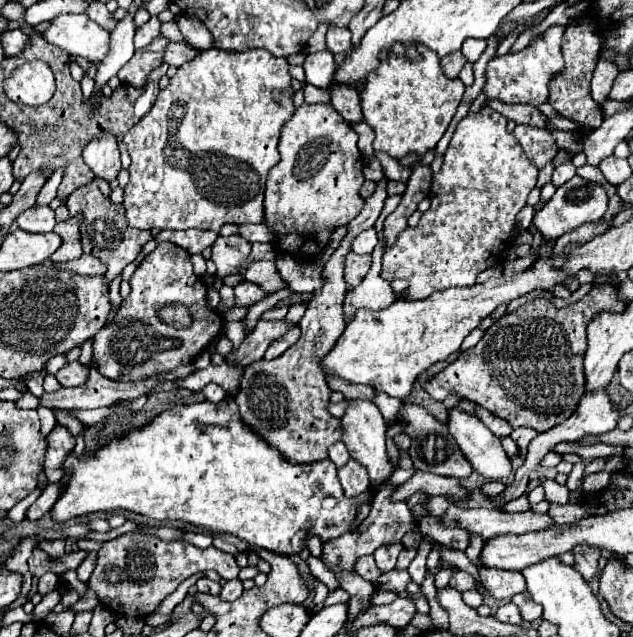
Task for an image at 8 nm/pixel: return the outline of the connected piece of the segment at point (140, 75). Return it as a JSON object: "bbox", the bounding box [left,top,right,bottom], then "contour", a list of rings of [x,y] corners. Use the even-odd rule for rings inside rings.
{"bbox":[118,37,168,87],"contour":[[[156,37],[148,47],[140,49],[134,53],[134,57],[118,71],[118,77],[122,83],[128,83],[128,85],[134,85],[134,87],[140,87],[146,83],[146,77],[148,73],[162,63],[162,57],[164,57],[164,47],[168,45],[168,39],[166,37]]]}

